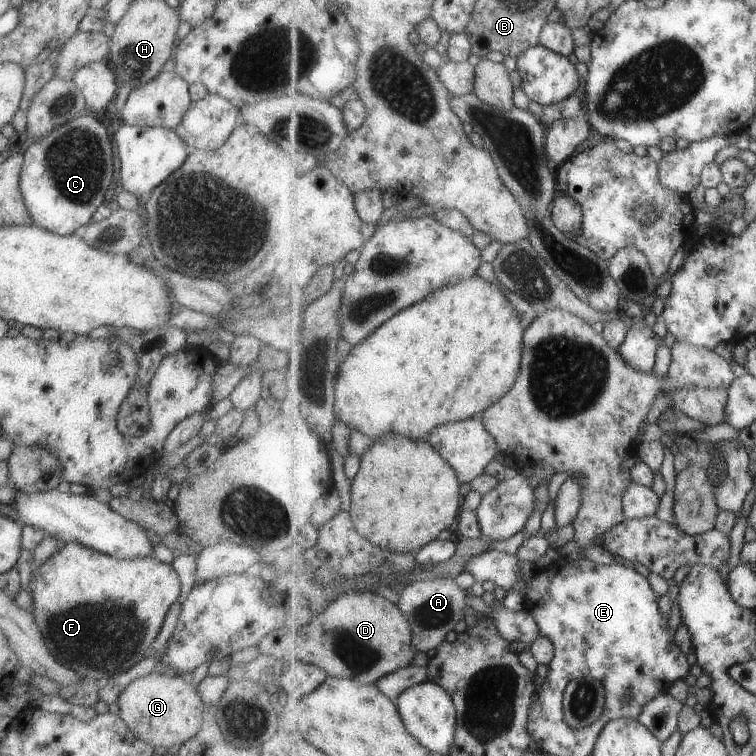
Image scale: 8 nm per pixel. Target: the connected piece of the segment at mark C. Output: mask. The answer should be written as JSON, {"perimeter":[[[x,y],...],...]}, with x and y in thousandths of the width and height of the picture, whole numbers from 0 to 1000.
{"perimeter":[[[118,148],[40,190],[29,206],[26,251],[45,298],[78,311],[94,311],[123,291],[151,233],[148,190],[140,167]]]}

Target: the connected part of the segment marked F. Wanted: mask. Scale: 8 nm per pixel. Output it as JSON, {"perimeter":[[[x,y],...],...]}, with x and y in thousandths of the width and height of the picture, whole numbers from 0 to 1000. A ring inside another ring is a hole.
{"perimeter":[[[93,718],[85,721],[83,726],[77,726],[50,754],[45,754],[44,766],[42,770],[40,770],[37,780],[42,783],[44,788],[45,799],[42,811],[46,815],[48,825],[54,831],[54,839],[58,840],[62,856],[66,858],[71,870],[85,881],[102,889],[111,899],[135,905],[146,896],[172,886],[175,881],[183,878],[185,873],[189,874],[196,865],[201,862],[201,849],[204,849],[204,845],[209,841],[209,836],[212,836],[212,831],[214,831],[214,823],[217,823],[225,802],[228,802],[228,799],[235,794],[235,788],[238,788],[238,766],[235,766],[235,759],[228,747],[210,742],[205,735],[156,741],[144,733],[126,729],[107,720]]]}

